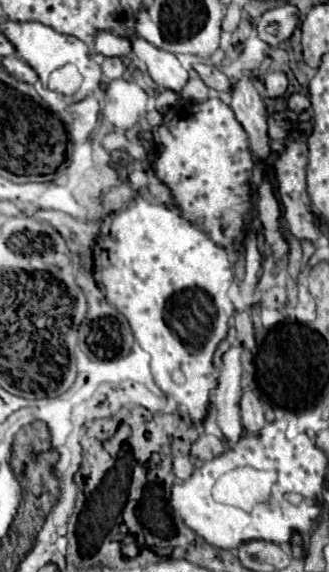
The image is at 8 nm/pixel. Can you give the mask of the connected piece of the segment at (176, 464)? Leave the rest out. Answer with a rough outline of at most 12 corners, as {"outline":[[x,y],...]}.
{"outline":[[175,457],[175,475],[185,481],[193,473],[193,463],[187,457]]}

